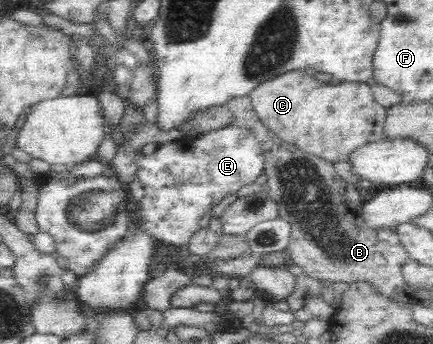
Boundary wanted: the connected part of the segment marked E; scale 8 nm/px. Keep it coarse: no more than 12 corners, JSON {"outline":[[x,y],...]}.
{"outline":[[234,122],[135,154],[146,231],[188,248],[201,218],[262,181]]}

